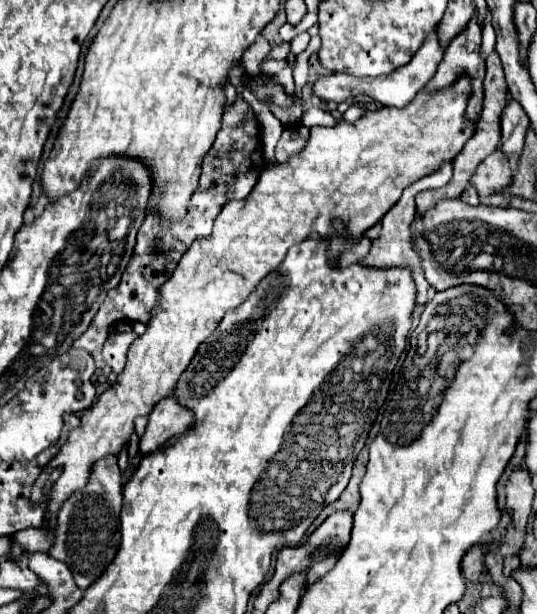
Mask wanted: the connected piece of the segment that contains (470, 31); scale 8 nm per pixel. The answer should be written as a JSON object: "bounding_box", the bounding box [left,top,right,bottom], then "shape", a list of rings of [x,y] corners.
{"bounding_box":[426,18,486,118],"shape":[[[472,18],[468,22],[468,26],[456,36],[452,38],[452,42],[448,44],[448,50],[434,74],[434,78],[426,84],[426,90],[432,92],[432,90],[440,90],[444,86],[450,86],[460,74],[468,74],[472,78],[472,96],[470,96],[470,104],[468,104],[468,118],[476,118],[476,114],[480,112],[480,106],[482,106],[482,100],[484,100],[484,88],[482,88],[482,82],[484,82],[484,74],[486,74],[486,64],[484,64],[484,58],[480,54],[480,44],[482,44],[482,26],[478,22],[478,18]]]}

